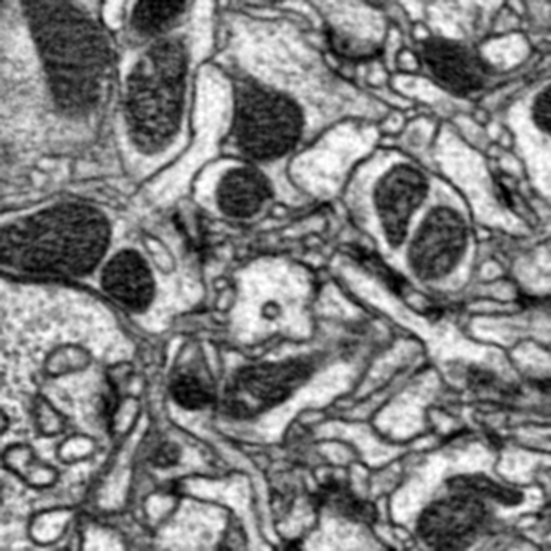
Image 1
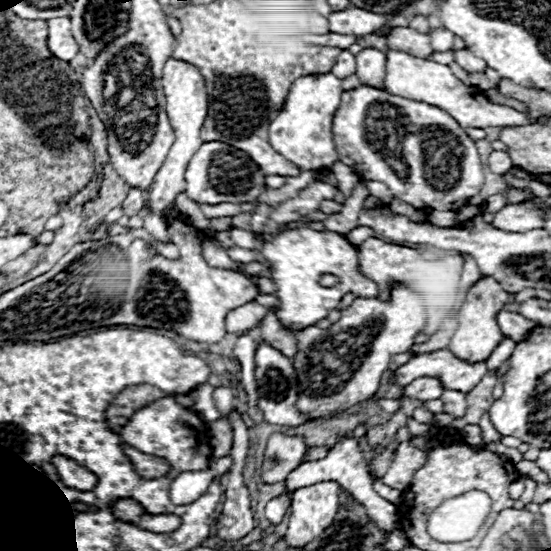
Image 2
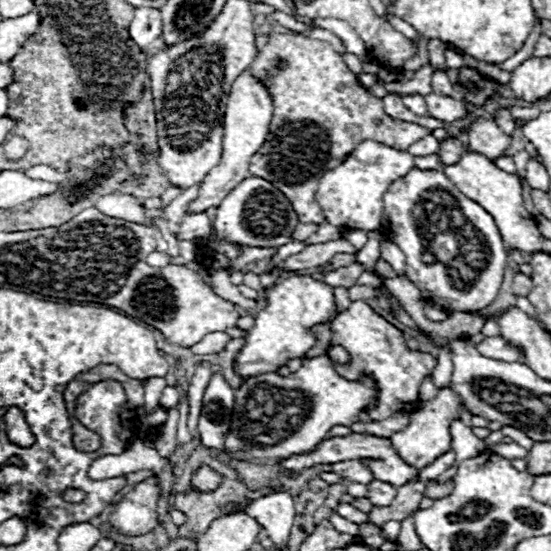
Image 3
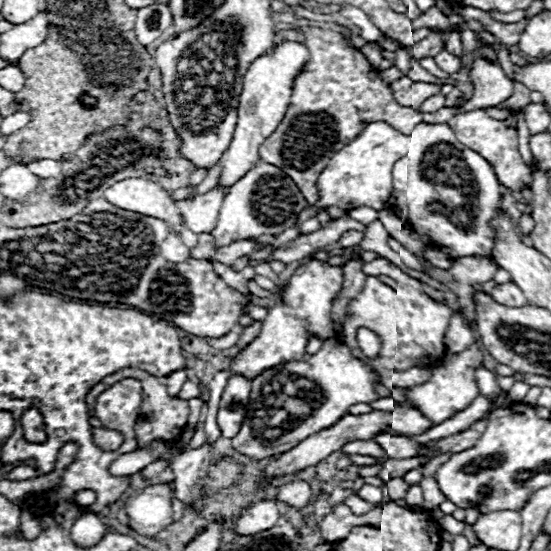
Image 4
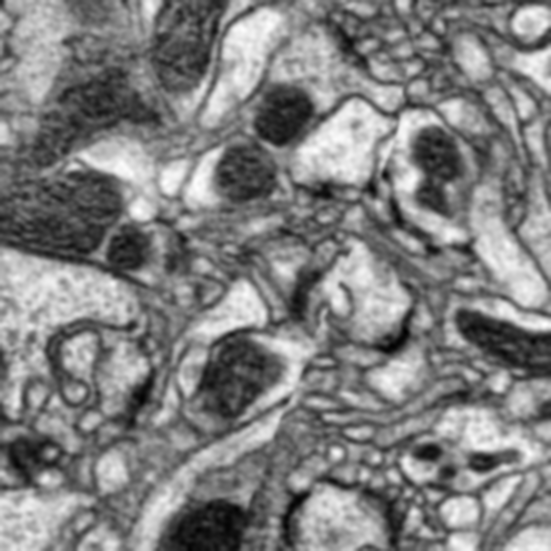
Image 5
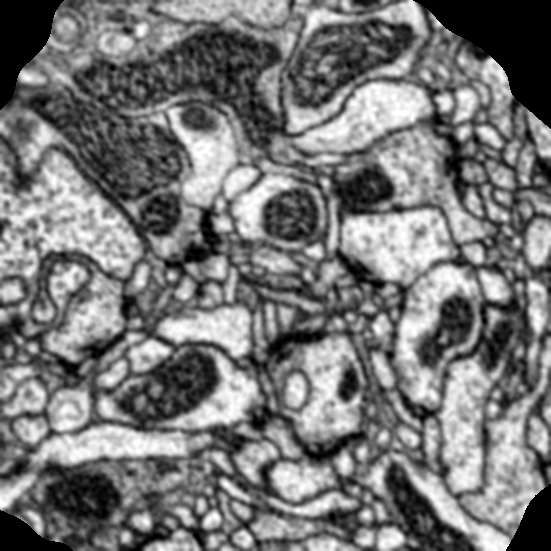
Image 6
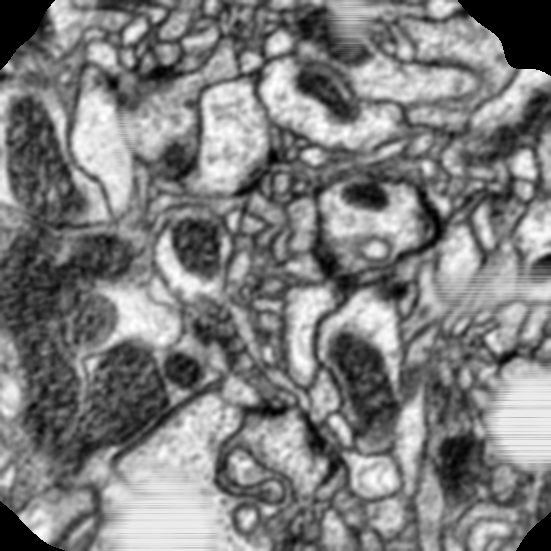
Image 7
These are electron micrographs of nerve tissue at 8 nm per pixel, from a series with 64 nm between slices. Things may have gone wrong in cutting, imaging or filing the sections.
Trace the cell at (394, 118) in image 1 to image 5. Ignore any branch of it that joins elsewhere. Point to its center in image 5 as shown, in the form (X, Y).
(419, 88)

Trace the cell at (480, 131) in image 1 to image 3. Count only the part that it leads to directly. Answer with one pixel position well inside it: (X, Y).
(484, 137)

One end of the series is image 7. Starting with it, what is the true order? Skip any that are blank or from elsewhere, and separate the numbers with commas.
7, 6, 5, 4, 3, 2, 1

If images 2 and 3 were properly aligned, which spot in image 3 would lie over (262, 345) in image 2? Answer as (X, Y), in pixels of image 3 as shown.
(219, 370)

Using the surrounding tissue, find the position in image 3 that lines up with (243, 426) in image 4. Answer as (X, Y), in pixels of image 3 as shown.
(223, 436)

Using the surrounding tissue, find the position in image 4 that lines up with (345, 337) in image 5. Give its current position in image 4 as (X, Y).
(380, 383)

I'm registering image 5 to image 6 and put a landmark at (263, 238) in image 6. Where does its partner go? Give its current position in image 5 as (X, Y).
(223, 213)

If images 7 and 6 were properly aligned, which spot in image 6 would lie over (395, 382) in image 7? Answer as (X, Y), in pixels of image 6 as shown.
(163, 424)

